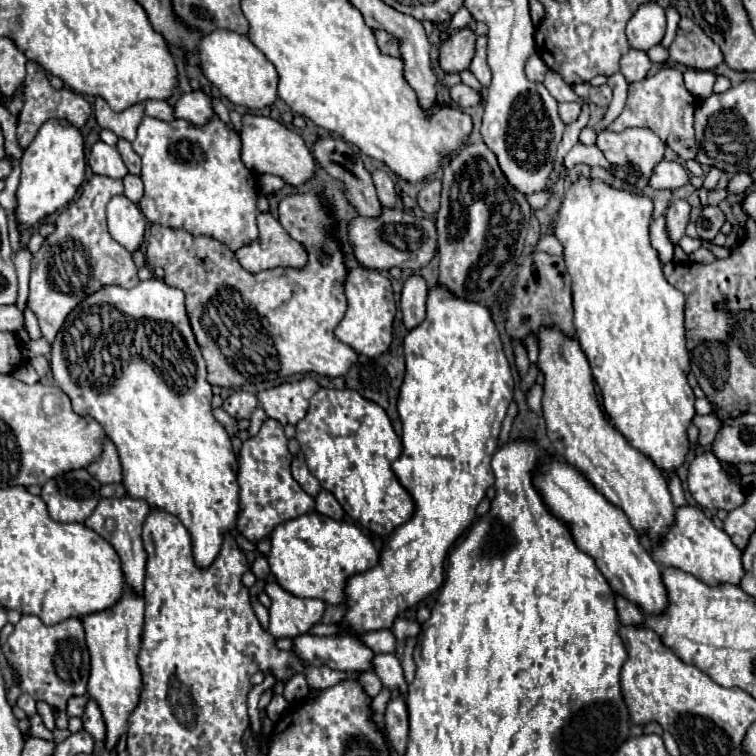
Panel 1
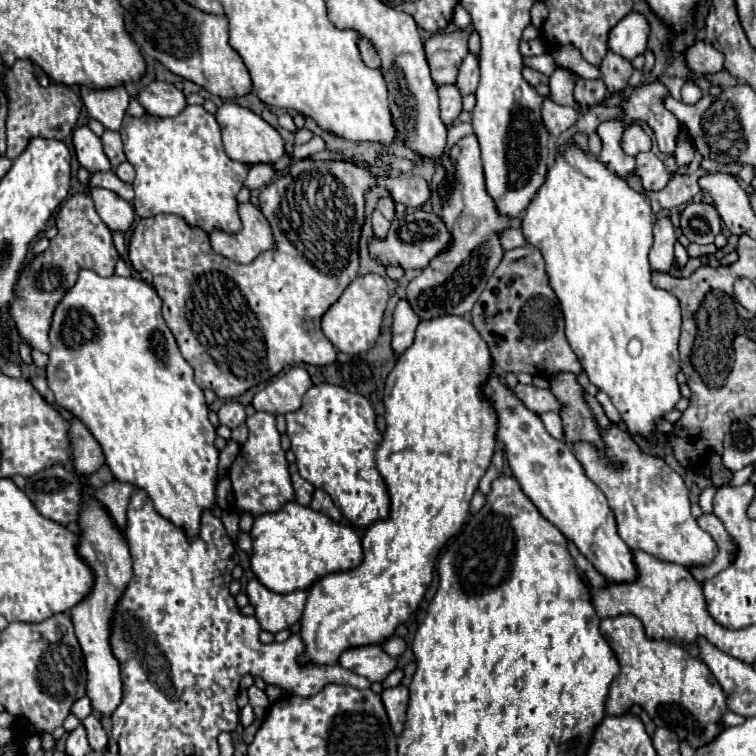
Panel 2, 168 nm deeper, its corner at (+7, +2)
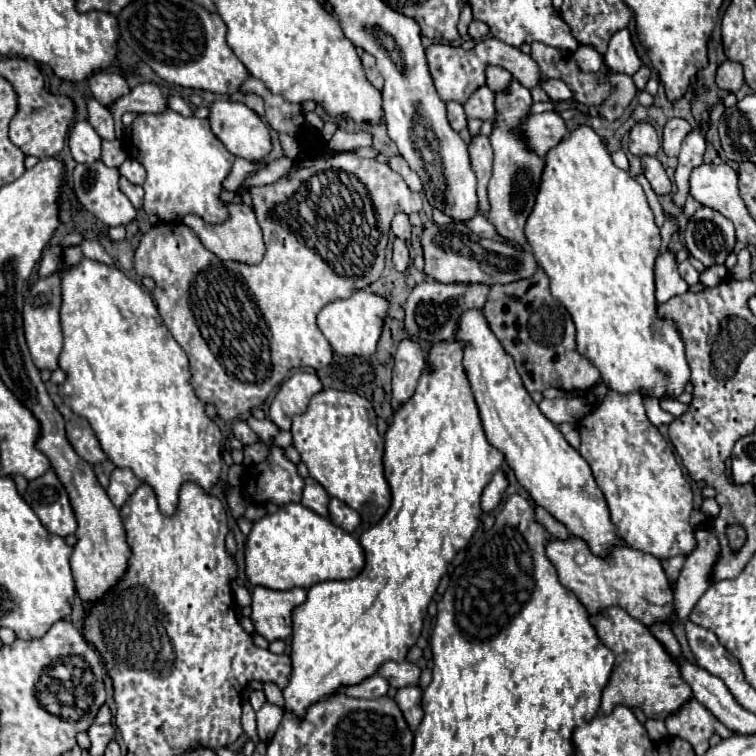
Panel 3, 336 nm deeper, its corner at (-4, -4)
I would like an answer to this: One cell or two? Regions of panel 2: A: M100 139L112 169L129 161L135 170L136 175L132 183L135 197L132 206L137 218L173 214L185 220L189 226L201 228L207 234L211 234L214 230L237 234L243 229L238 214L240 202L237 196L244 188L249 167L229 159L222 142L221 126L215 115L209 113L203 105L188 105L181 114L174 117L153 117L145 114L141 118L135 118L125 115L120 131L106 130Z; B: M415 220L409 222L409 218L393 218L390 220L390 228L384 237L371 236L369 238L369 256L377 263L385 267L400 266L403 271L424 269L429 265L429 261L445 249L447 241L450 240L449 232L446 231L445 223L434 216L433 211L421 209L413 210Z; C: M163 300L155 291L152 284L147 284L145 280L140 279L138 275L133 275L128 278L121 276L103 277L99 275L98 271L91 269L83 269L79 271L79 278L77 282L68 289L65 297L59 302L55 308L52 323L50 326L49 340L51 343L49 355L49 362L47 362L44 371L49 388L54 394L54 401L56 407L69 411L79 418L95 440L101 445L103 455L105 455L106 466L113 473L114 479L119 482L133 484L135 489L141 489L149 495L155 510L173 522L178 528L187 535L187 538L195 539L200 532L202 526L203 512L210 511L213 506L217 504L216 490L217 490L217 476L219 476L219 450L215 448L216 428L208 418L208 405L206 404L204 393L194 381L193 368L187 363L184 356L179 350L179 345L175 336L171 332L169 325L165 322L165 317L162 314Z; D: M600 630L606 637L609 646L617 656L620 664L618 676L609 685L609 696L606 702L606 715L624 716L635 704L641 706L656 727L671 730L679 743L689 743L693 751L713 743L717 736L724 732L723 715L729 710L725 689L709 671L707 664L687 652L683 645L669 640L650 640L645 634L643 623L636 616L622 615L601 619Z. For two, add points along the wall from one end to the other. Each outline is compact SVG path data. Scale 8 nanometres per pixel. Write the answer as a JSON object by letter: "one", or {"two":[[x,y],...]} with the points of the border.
{"A":{"two":[[119,131],[124,156],[127,160]]},"B":"one","C":"one","D":"one"}

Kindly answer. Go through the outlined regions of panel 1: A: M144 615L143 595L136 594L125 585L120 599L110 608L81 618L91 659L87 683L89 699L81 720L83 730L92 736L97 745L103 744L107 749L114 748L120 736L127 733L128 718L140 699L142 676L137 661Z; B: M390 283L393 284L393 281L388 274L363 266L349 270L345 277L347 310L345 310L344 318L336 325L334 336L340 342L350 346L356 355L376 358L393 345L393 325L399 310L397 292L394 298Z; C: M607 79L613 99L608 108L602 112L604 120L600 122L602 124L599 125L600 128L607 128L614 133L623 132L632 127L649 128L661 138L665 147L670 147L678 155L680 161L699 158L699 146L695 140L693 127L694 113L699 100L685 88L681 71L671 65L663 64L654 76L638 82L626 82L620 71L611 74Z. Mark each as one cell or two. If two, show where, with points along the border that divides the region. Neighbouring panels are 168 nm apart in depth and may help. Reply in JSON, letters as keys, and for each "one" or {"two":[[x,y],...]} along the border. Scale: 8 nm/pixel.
{"A":{"two":[[89,699],[99,709],[105,724],[103,744]]},"B":"one","C":{"two":[[629,83],[625,104],[620,113],[607,127]]}}

